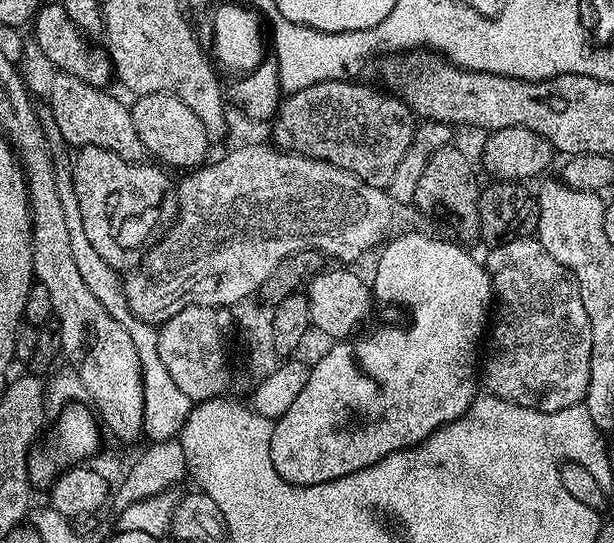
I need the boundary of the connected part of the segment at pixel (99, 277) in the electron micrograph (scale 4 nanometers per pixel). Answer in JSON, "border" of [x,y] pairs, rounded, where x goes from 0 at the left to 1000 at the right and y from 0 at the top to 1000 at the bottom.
{"border":[[[93,309],[91,335],[94,366],[101,366],[101,389],[107,396],[107,413],[114,424],[114,457],[121,460],[121,484],[127,492],[127,501],[134,506],[140,529],[147,529],[153,551],[160,551],[160,558],[166,558],[166,565],[179,573],[182,586],[199,595],[199,602],[205,602],[212,624],[218,624],[218,639],[228,661],[228,681],[235,691],[233,803],[243,805],[239,810],[248,816],[292,807],[316,742],[303,727],[303,720],[296,720],[296,713],[290,713],[290,705],[277,698],[277,683],[270,683],[270,669],[264,669],[264,654],[257,654],[259,604],[249,593],[233,591],[215,578],[205,558],[197,505],[186,492],[179,492],[179,484],[173,484],[173,477],[166,477],[166,470],[160,470],[160,462],[153,462],[147,449],[147,438],[140,435],[140,418],[134,418],[134,387],[127,381],[127,359],[121,352],[116,309]]]}

